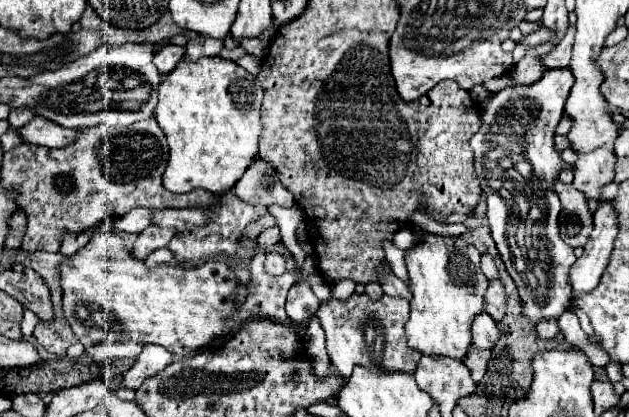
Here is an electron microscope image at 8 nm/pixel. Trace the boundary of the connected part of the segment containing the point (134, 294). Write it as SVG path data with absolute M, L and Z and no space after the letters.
M97 234L77 254L59 264L63 316L93 360L105 360L105 342L153 342L165 346L173 354L183 354L209 346L217 336L233 334L251 316L289 320L285 311L287 290L299 277L300 270L296 266L292 272L269 276L264 268L267 252L265 246L261 248L251 266L255 292L251 292L243 312L239 312L231 324L223 324L223 312L227 312L227 304L231 304L229 296L235 290L235 274L227 264L207 262L197 268L161 264L157 268L147 268L143 260L137 260L125 248L119 234Z

